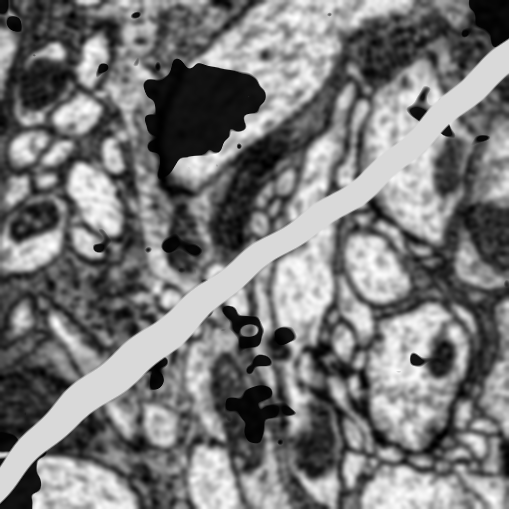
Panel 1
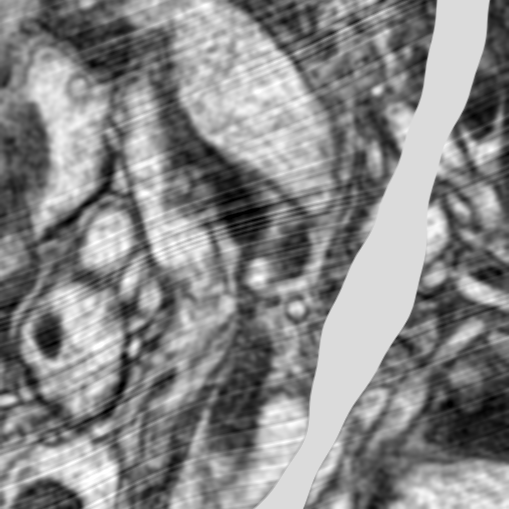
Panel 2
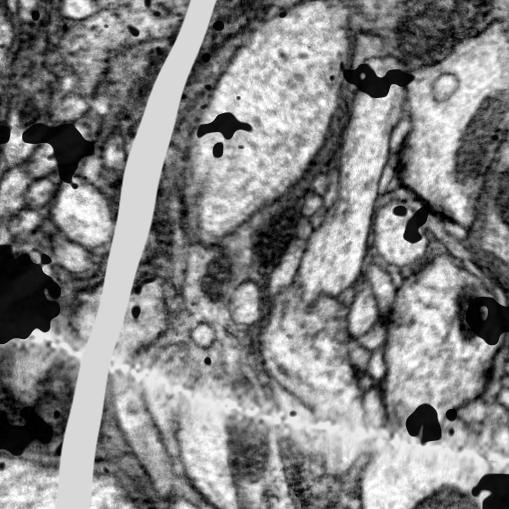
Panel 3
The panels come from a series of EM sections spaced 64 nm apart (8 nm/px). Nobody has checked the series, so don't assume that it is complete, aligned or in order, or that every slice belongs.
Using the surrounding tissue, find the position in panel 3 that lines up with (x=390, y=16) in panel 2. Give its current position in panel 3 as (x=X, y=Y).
(x=84, y=46)

